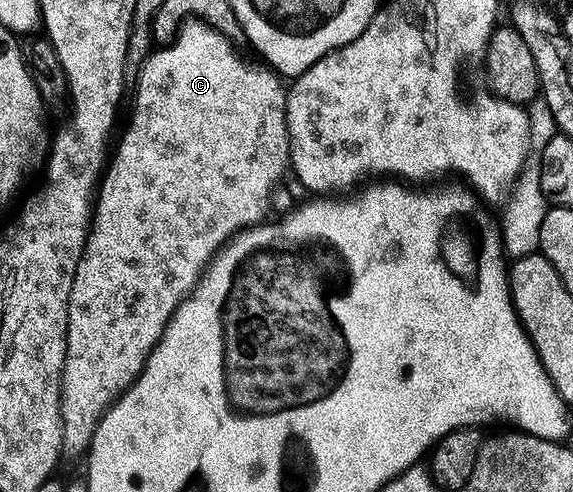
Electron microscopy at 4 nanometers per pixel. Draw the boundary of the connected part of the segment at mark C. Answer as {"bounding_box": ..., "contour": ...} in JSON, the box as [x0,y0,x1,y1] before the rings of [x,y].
{"bounding_box":[61,19,291,457],"contour":[[[190,19],[187,23],[184,23],[178,31],[176,39],[172,44],[166,44],[153,50],[146,57],[143,64],[140,65],[139,71],[141,73],[137,76],[137,93],[133,96],[133,113],[129,116],[129,125],[125,128],[125,133],[121,136],[121,141],[116,141],[115,151],[112,153],[111,161],[108,163],[107,169],[103,174],[103,179],[99,185],[99,191],[95,197],[95,211],[91,221],[91,227],[89,230],[89,236],[85,240],[85,249],[83,254],[79,258],[79,266],[75,270],[75,282],[71,286],[71,298],[69,299],[69,309],[67,310],[67,358],[63,364],[63,378],[61,379],[61,421],[63,422],[63,442],[61,443],[62,453],[66,457],[68,456],[81,456],[84,457],[89,451],[89,447],[93,445],[93,435],[97,429],[97,424],[105,417],[105,412],[113,404],[114,400],[121,395],[122,392],[126,392],[133,383],[137,381],[137,375],[144,370],[146,362],[149,360],[149,356],[153,353],[153,347],[161,341],[161,335],[165,332],[165,327],[169,325],[169,319],[175,314],[181,303],[192,296],[194,288],[205,275],[205,269],[209,267],[209,263],[213,261],[213,257],[237,235],[238,232],[242,232],[244,228],[253,228],[257,224],[262,223],[266,219],[265,216],[269,212],[269,206],[274,203],[274,193],[278,191],[280,181],[284,178],[285,172],[290,171],[291,165],[289,162],[289,127],[287,126],[287,118],[285,117],[285,93],[287,91],[286,85],[283,83],[282,77],[278,73],[274,72],[272,68],[266,66],[264,63],[256,62],[252,64],[249,60],[244,60],[243,57],[237,53],[238,45],[229,37],[225,36],[219,30],[215,30],[209,24],[203,24],[200,20]]]}

